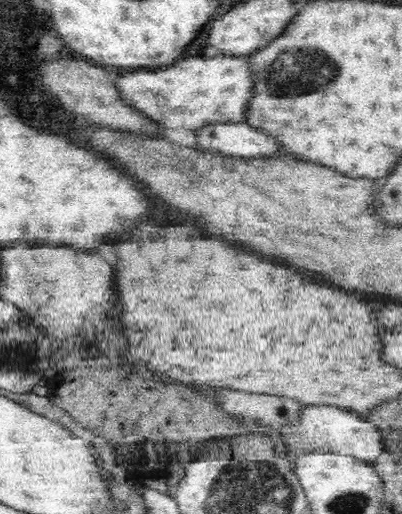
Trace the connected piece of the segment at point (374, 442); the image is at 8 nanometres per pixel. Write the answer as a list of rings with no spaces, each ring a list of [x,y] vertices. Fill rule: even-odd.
[[[305,405],[303,416],[301,416],[301,426],[289,426],[289,428],[279,430],[279,433],[285,437],[289,453],[297,456],[311,452],[343,453],[373,466],[385,454],[385,443],[383,443],[380,424],[363,420],[353,411],[341,410],[339,407]]]

